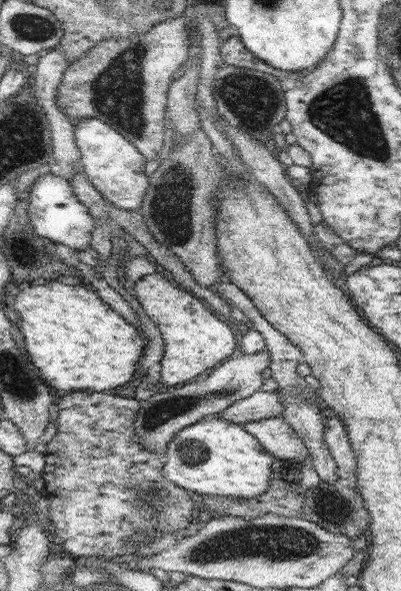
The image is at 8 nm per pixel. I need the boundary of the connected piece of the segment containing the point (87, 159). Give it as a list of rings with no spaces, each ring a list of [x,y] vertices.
[[[87,117],[74,122],[74,140],[81,154],[82,171],[105,200],[126,210],[140,209],[150,181],[145,175],[146,159],[139,150],[114,127],[103,121]]]

